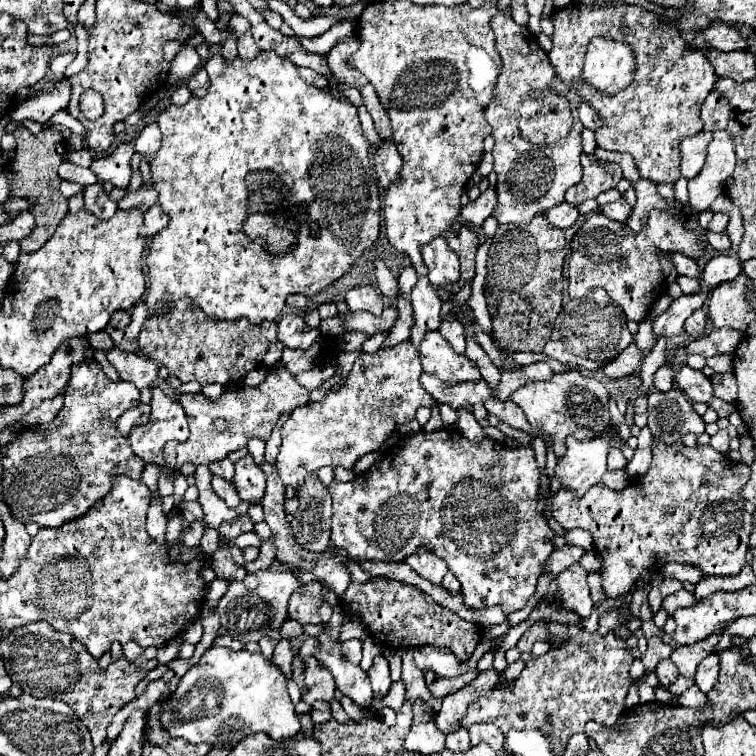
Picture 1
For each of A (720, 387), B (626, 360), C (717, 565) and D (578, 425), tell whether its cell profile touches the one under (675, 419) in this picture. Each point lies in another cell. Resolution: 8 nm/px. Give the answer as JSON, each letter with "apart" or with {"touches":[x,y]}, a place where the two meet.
{"A":"apart","B":"apart","C":{"touches":[666,442]},"D":"apart"}

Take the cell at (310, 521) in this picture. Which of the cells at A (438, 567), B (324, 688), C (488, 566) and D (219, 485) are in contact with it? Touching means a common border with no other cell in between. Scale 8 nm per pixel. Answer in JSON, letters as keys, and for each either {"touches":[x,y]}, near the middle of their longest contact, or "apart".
{"A":"apart","B":"apart","C":{"touches":[331,513]},"D":"apart"}

